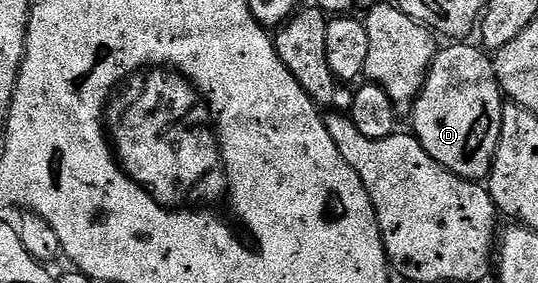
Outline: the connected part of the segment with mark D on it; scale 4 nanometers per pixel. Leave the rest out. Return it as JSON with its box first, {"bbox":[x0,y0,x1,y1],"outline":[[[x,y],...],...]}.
{"bbox":[409,43,505,182],"outline":[[[451,43],[448,49],[440,48],[435,54],[427,81],[415,100],[415,107],[409,120],[415,124],[414,136],[449,171],[453,171],[466,181],[482,182],[490,174],[491,164],[499,146],[501,135],[501,119],[505,98],[503,90],[499,88],[499,80],[495,74],[495,62],[482,48],[474,49],[467,43]]]}

